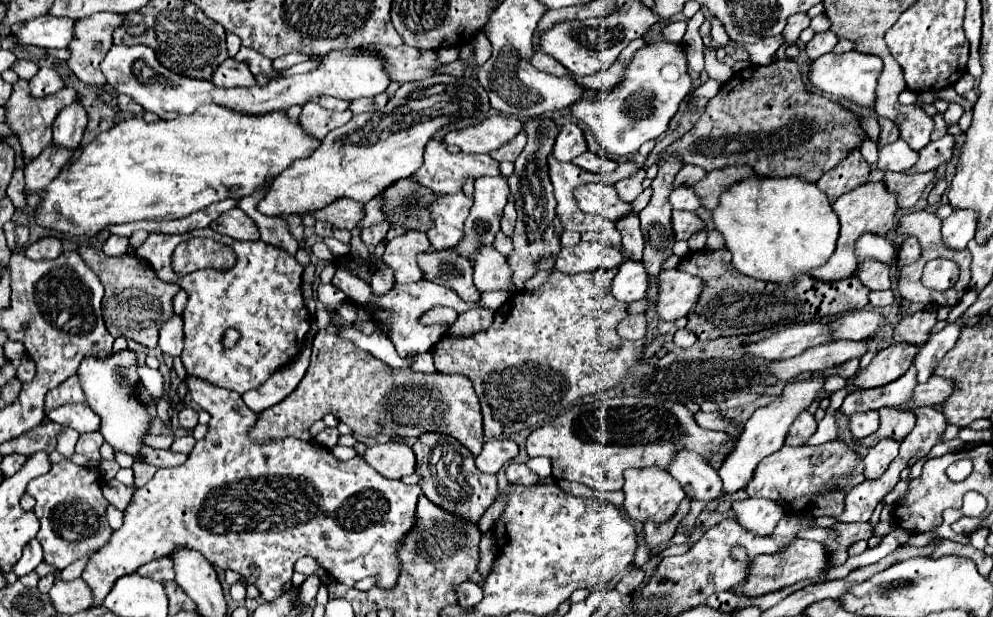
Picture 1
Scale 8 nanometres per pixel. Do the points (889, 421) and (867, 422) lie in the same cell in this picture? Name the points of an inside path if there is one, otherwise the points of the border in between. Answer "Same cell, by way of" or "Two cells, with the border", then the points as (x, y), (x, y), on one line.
Two cells, with the border (859, 443), (861, 440), (864, 440), (866, 437), (872, 435), (872, 433), (878, 431), (880, 426), (880, 418), (878, 411)

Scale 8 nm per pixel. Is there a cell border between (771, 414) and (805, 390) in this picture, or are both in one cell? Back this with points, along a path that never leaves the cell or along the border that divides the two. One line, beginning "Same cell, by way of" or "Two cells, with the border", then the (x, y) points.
Same cell, by way of (788, 405)

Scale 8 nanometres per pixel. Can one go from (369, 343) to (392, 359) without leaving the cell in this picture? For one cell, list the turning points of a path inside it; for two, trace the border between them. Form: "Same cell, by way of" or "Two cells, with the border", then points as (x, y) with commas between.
Same cell, by way of (382, 349)

